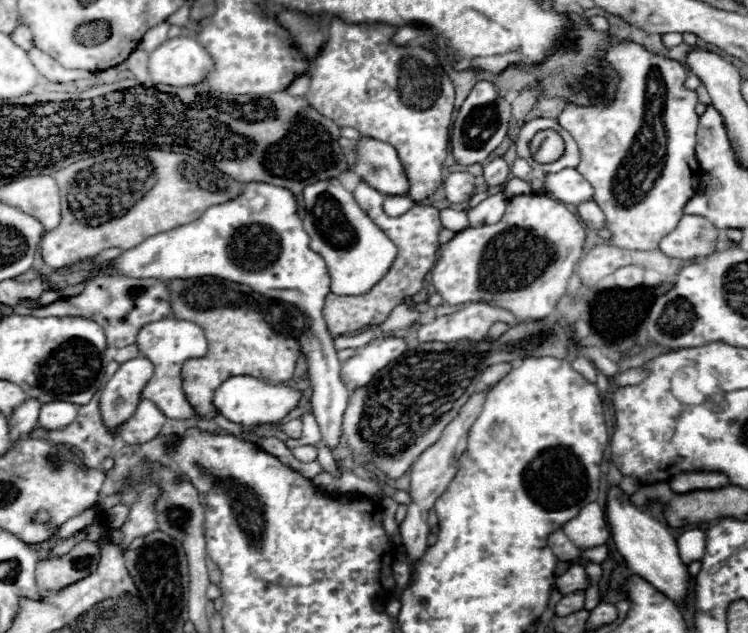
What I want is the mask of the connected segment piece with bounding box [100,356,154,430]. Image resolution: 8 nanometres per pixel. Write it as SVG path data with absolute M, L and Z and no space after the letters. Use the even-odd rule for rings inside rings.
M138 356L120 364L118 372L106 384L100 398L102 418L110 430L116 430L134 414L140 402L142 388L150 380L152 372L154 366L150 364L150 360L146 360L146 356Z

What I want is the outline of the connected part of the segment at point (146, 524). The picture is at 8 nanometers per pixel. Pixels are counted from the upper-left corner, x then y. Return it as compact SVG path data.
M148 486L138 494L136 502L130 508L128 520L122 526L122 542L118 544L118 548L122 552L126 552L126 548L130 548L134 538L138 538L142 534L150 534L156 530L156 514L154 514L156 496L158 496L156 486Z

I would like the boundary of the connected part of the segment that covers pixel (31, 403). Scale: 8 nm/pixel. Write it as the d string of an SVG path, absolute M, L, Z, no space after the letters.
M26 400L22 406L18 406L8 420L10 424L10 436L12 440L18 440L20 436L26 436L32 428L38 424L38 412L40 412L40 402L38 400Z

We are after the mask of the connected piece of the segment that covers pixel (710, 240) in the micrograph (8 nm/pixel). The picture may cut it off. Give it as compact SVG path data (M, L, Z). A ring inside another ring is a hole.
M682 216L676 230L664 236L658 248L670 258L690 260L710 254L716 246L718 236L720 232L704 216Z

